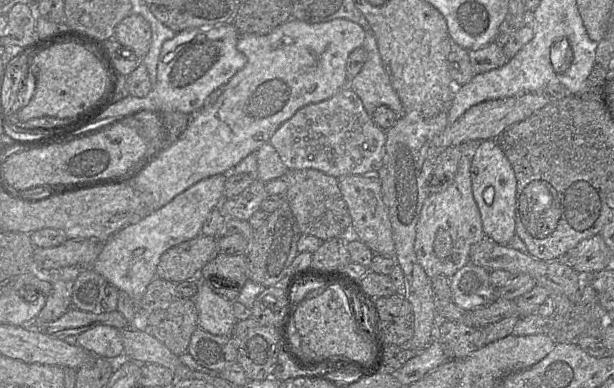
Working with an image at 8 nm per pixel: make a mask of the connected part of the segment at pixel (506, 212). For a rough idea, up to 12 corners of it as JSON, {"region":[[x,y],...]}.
{"region":[[494,139],[480,141],[472,192],[486,237],[516,234],[517,181]]}

